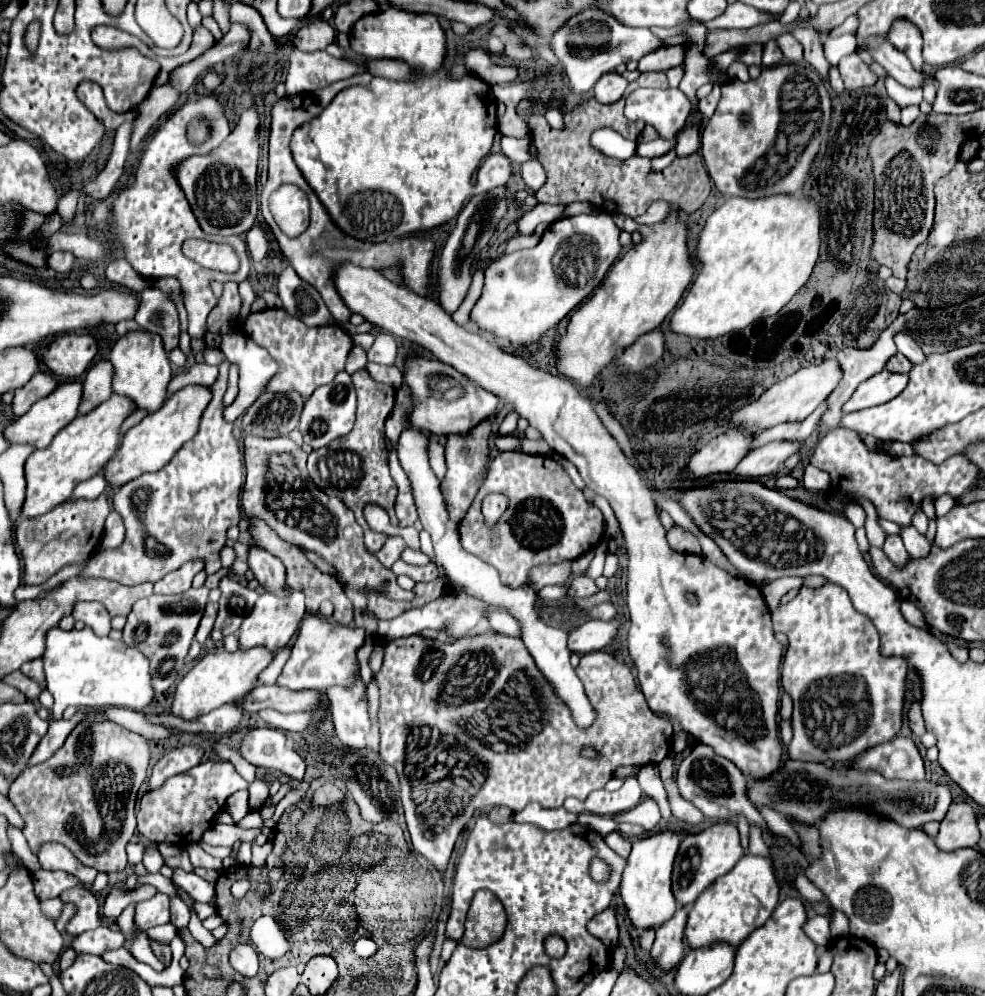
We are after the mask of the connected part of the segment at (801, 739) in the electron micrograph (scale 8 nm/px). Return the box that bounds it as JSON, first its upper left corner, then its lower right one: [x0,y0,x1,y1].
[772,582,906,762]

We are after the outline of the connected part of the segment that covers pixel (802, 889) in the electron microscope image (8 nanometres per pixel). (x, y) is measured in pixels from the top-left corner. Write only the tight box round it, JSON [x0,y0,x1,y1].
[796,874,826,902]

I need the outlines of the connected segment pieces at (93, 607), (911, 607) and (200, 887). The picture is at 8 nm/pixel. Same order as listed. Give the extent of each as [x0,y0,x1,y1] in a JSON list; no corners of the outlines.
[[72,602,110,636],[902,600,926,628],[172,870,214,902]]

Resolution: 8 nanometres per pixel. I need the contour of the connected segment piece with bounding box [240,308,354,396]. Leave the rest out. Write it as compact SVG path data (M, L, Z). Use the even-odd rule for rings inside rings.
M266 308L262 312L248 314L244 326L240 328L250 340L258 346L268 348L270 356L278 364L276 376L266 384L266 392L300 392L302 396L310 396L314 388L324 386L334 380L334 376L344 370L346 358L354 346L352 336L342 330L338 324L314 326L308 328L302 320L288 316L282 310Z

